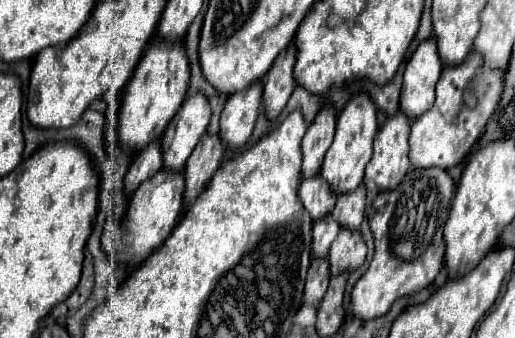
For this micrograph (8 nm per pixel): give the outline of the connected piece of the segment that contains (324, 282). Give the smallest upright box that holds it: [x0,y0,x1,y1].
[304,258,330,306]

